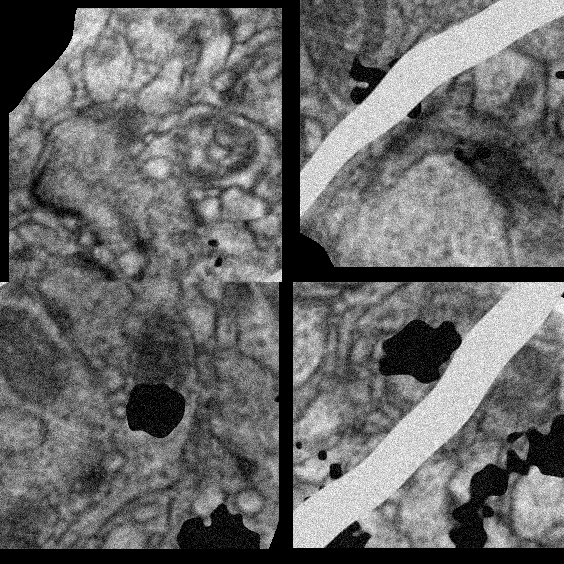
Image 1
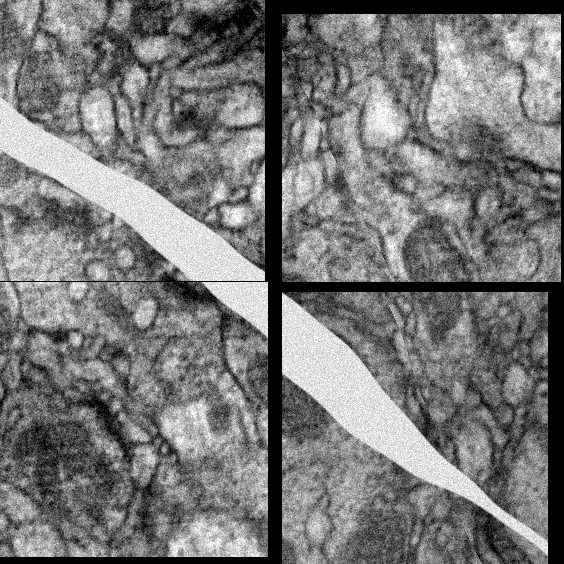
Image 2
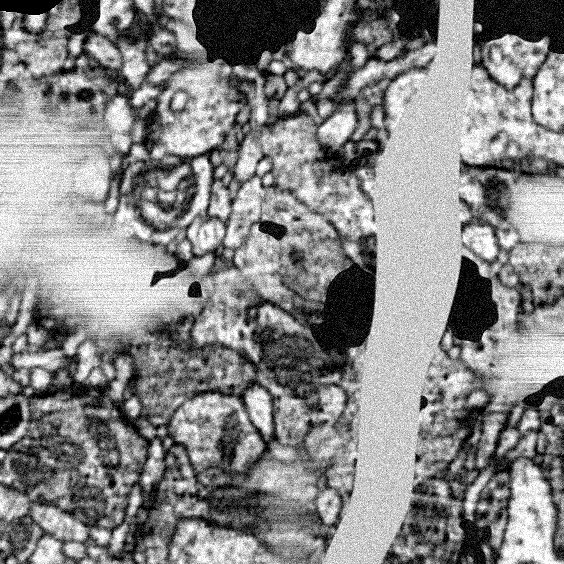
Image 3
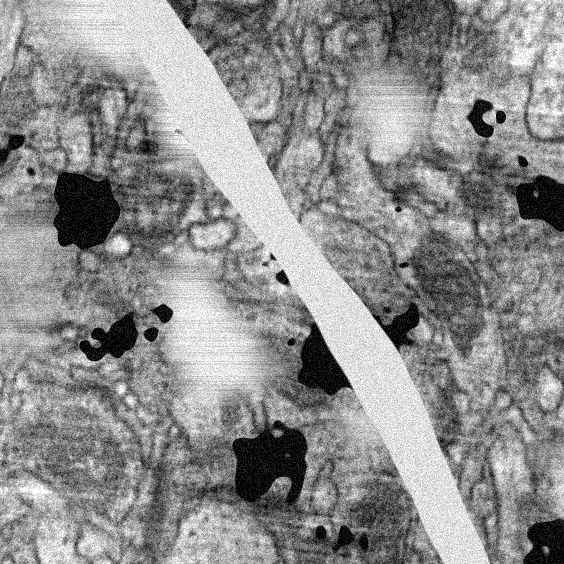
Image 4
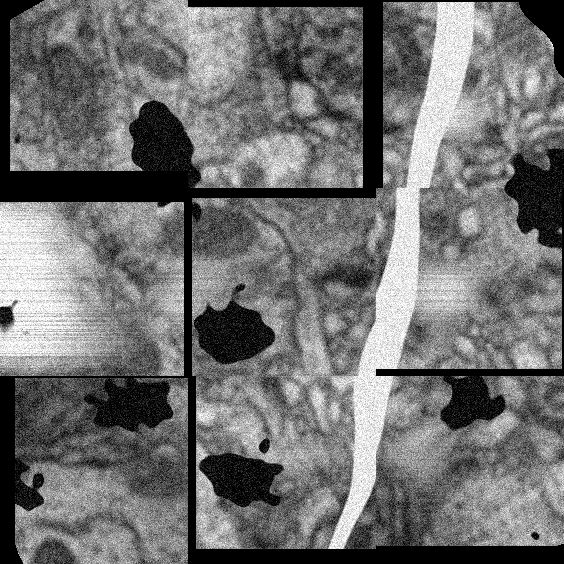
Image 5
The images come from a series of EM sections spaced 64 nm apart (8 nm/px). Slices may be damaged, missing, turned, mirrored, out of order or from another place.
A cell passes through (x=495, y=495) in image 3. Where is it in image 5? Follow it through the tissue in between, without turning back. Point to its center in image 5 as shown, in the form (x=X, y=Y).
(x=26, y=128)

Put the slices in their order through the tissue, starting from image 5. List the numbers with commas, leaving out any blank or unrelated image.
5, 2, 4, 1, 3

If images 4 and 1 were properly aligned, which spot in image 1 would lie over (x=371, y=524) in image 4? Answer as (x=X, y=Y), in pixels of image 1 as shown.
(x=15, y=522)

